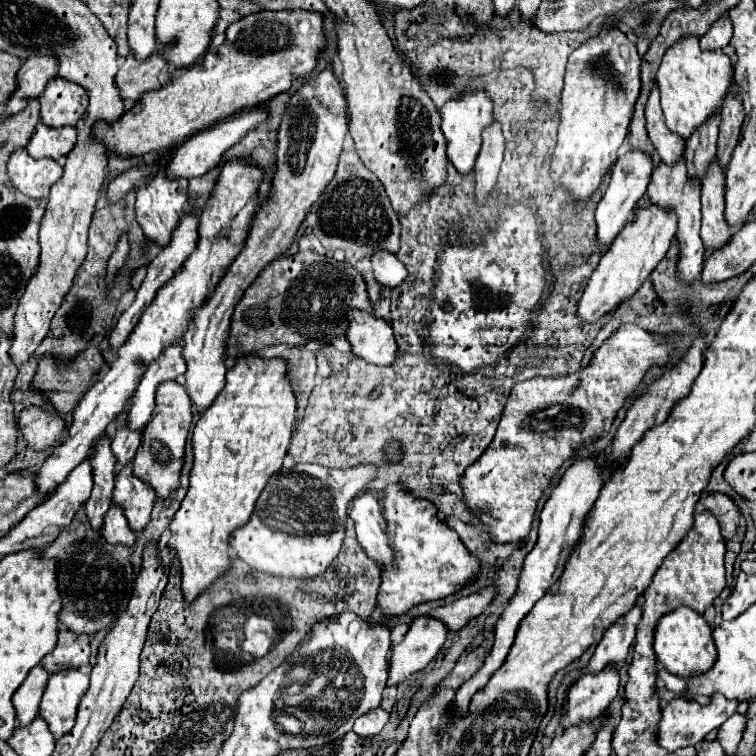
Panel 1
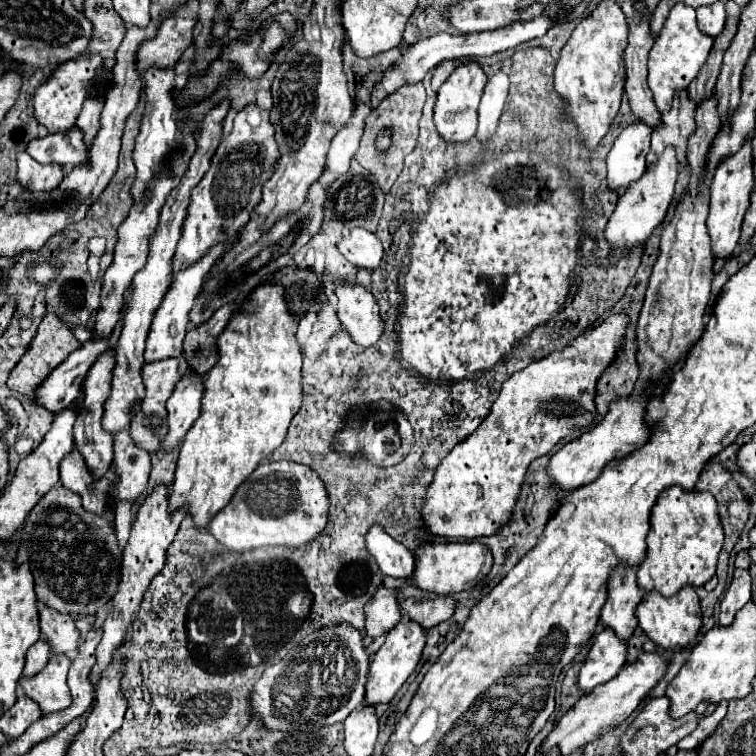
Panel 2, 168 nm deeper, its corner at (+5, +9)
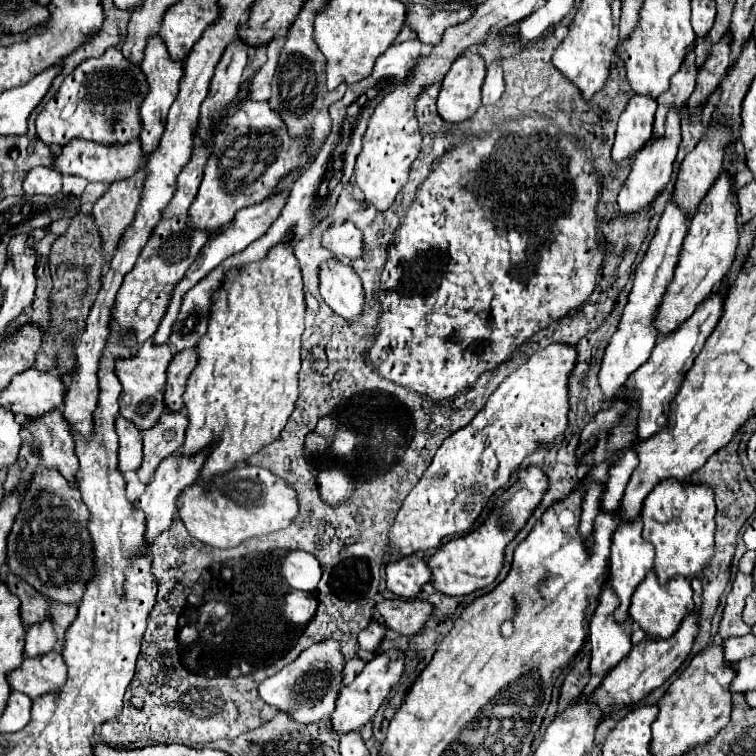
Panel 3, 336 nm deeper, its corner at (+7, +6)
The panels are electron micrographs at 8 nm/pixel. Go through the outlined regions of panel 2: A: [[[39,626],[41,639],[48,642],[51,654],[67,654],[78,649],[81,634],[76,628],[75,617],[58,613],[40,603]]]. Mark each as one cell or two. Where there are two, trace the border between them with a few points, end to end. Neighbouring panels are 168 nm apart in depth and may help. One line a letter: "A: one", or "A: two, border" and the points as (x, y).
A: one

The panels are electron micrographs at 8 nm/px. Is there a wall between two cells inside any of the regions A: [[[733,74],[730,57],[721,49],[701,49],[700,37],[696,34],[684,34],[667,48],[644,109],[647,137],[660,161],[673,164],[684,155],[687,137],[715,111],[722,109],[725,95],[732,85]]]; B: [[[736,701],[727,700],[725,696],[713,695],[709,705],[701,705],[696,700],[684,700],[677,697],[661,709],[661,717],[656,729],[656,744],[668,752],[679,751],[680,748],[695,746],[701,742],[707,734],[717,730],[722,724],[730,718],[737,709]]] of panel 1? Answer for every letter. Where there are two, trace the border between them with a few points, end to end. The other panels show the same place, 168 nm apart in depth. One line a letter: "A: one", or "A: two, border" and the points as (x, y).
A: two, border (655, 83), (659, 90), (660, 108), (665, 124), (685, 141)
B: one

